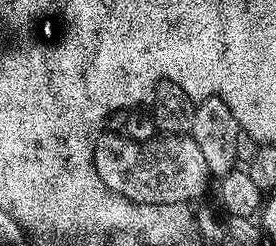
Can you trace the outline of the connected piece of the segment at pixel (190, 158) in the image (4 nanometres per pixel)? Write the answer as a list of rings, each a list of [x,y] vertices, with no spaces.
[[[108,132],[105,136],[97,135],[92,149],[92,164],[98,170],[98,178],[102,178],[102,182],[106,182],[110,190],[122,194],[122,198],[130,198],[130,202],[139,204],[188,204],[195,196],[203,194],[204,183],[210,180],[210,173],[206,166],[206,158],[202,158],[202,150],[198,150],[198,142],[194,142],[191,134],[164,134],[155,140],[141,142],[117,132]]]

